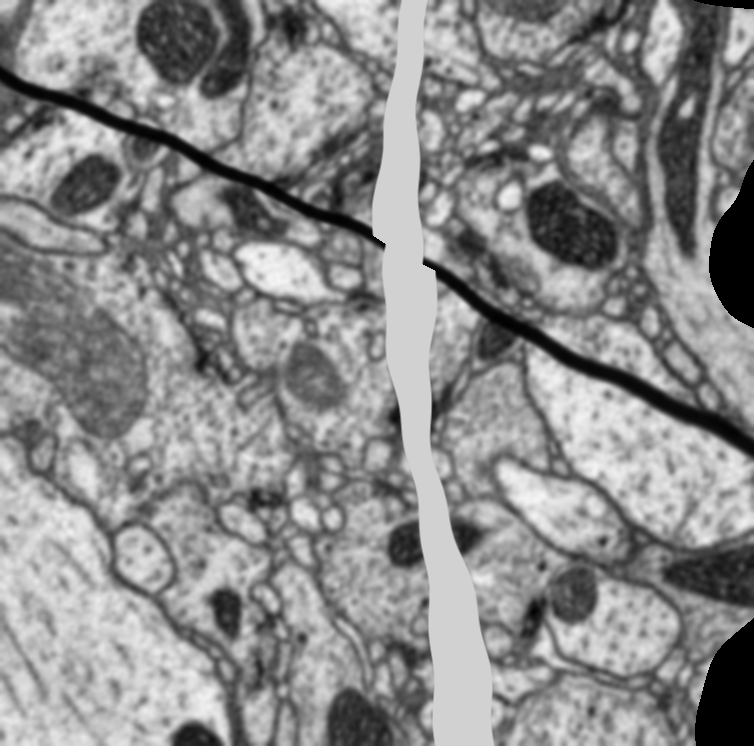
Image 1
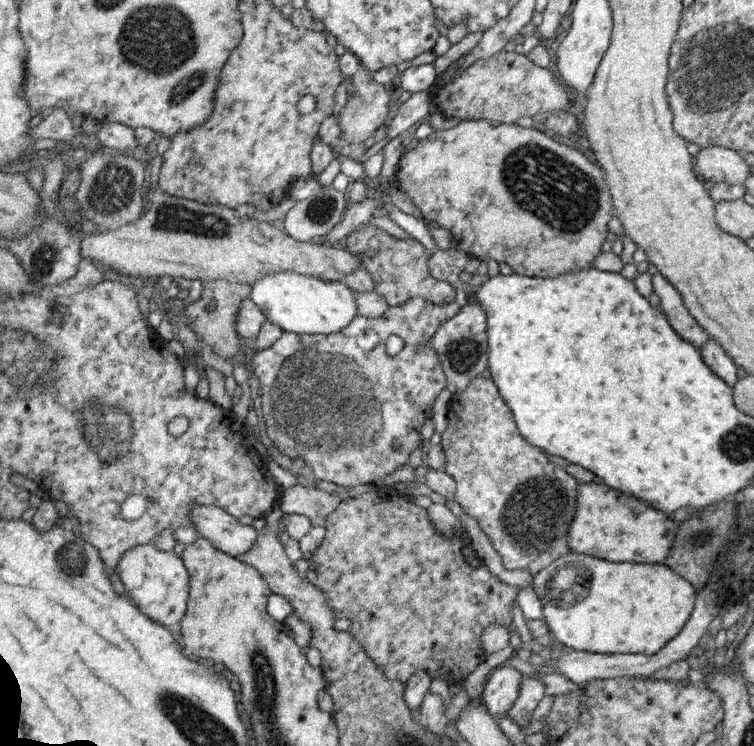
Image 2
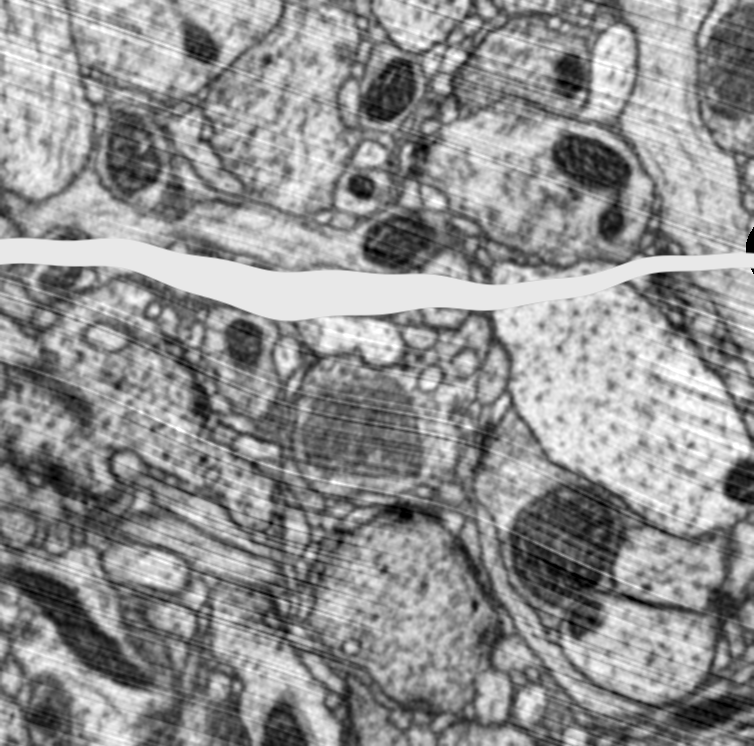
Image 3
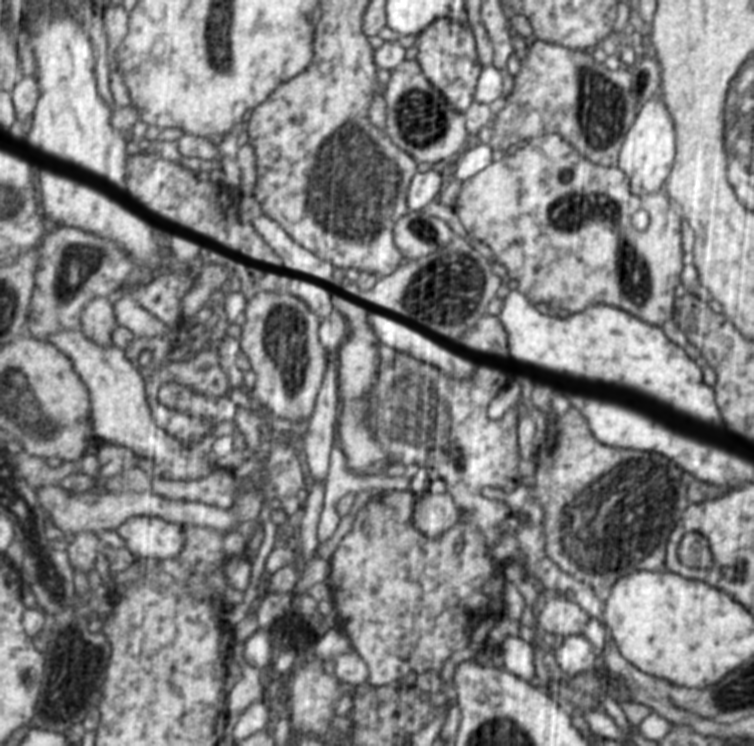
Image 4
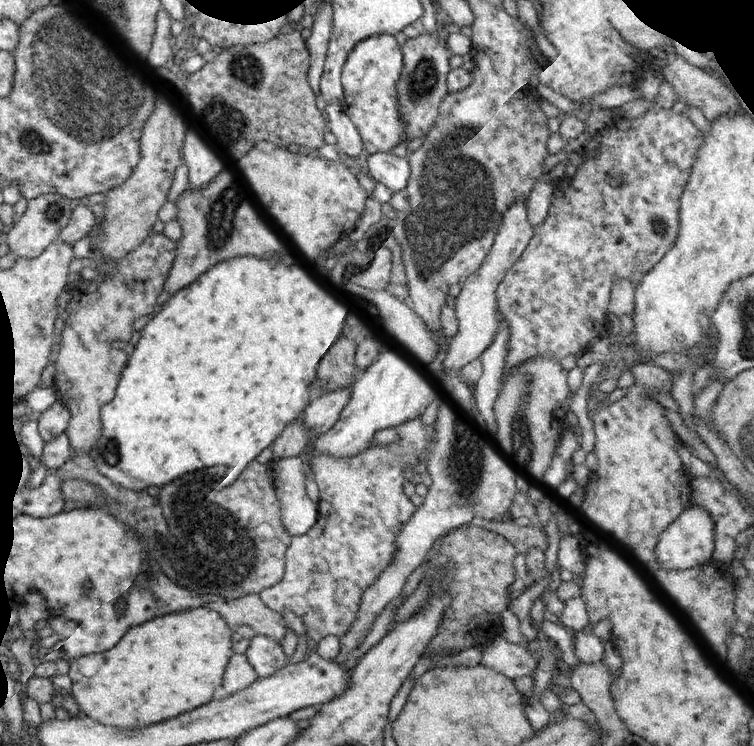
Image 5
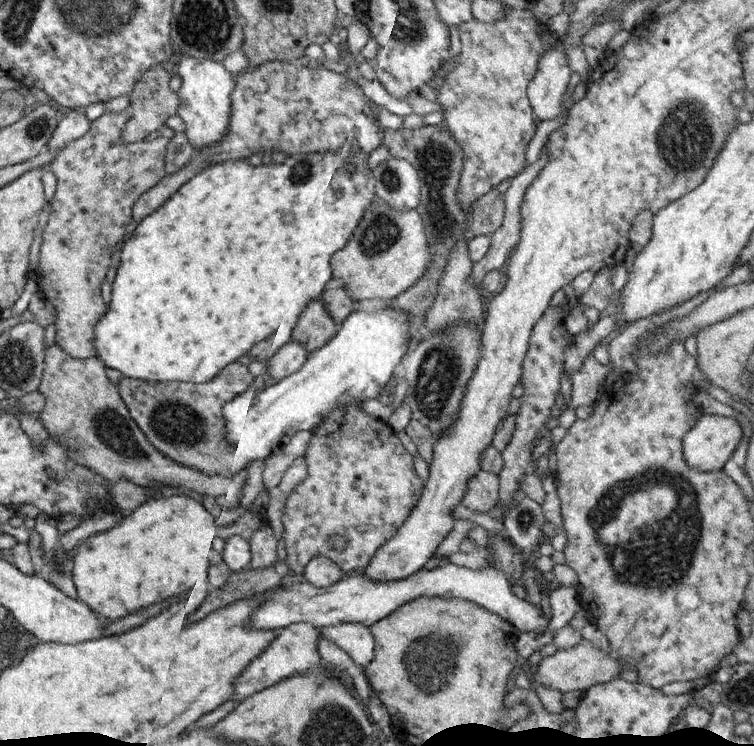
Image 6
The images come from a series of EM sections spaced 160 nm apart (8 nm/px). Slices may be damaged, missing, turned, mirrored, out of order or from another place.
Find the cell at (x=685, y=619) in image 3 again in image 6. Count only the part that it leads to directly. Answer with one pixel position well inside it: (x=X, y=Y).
(x=171, y=545)

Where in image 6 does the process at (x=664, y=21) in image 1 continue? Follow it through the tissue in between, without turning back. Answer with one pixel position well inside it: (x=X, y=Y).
(x=204, y=104)

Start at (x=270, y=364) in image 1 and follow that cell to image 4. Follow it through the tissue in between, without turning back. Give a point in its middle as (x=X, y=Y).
(x=443, y=423)

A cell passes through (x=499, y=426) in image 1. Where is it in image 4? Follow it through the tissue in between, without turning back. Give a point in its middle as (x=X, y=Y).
(x=603, y=516)

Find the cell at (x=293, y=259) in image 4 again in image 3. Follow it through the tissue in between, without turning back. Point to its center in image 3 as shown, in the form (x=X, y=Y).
(x=185, y=133)

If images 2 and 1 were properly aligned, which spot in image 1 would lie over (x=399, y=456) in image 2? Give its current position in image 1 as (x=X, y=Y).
(x=387, y=454)

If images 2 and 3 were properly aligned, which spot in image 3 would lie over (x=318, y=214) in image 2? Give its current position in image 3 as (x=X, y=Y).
(x=352, y=187)

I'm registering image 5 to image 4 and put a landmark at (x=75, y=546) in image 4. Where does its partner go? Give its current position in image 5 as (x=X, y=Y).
(x=742, y=562)

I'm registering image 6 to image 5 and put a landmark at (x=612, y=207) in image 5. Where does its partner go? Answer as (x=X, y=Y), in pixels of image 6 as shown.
(x=633, y=126)

